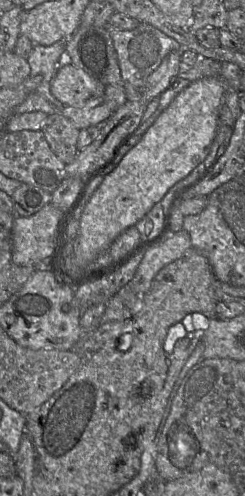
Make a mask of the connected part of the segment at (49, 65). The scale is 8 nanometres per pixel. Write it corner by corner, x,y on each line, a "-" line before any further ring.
58,41
49,46
34,45
31,53
26,59
30,68
30,76
40,76
41,82
34,92
43,96
50,103
59,107
63,106
50,92
50,83
59,66
61,54
65,51
64,41

